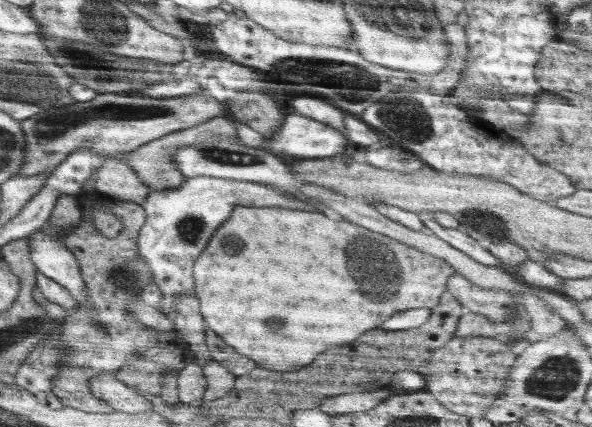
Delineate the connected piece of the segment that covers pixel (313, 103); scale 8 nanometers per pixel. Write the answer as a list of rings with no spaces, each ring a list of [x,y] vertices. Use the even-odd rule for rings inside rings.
[[[299,97],[299,99],[293,101],[293,107],[295,107],[295,111],[292,111],[293,113],[326,123],[345,134],[343,111],[337,109],[335,105],[329,105],[329,103],[321,101],[321,99],[315,99],[315,97]]]

